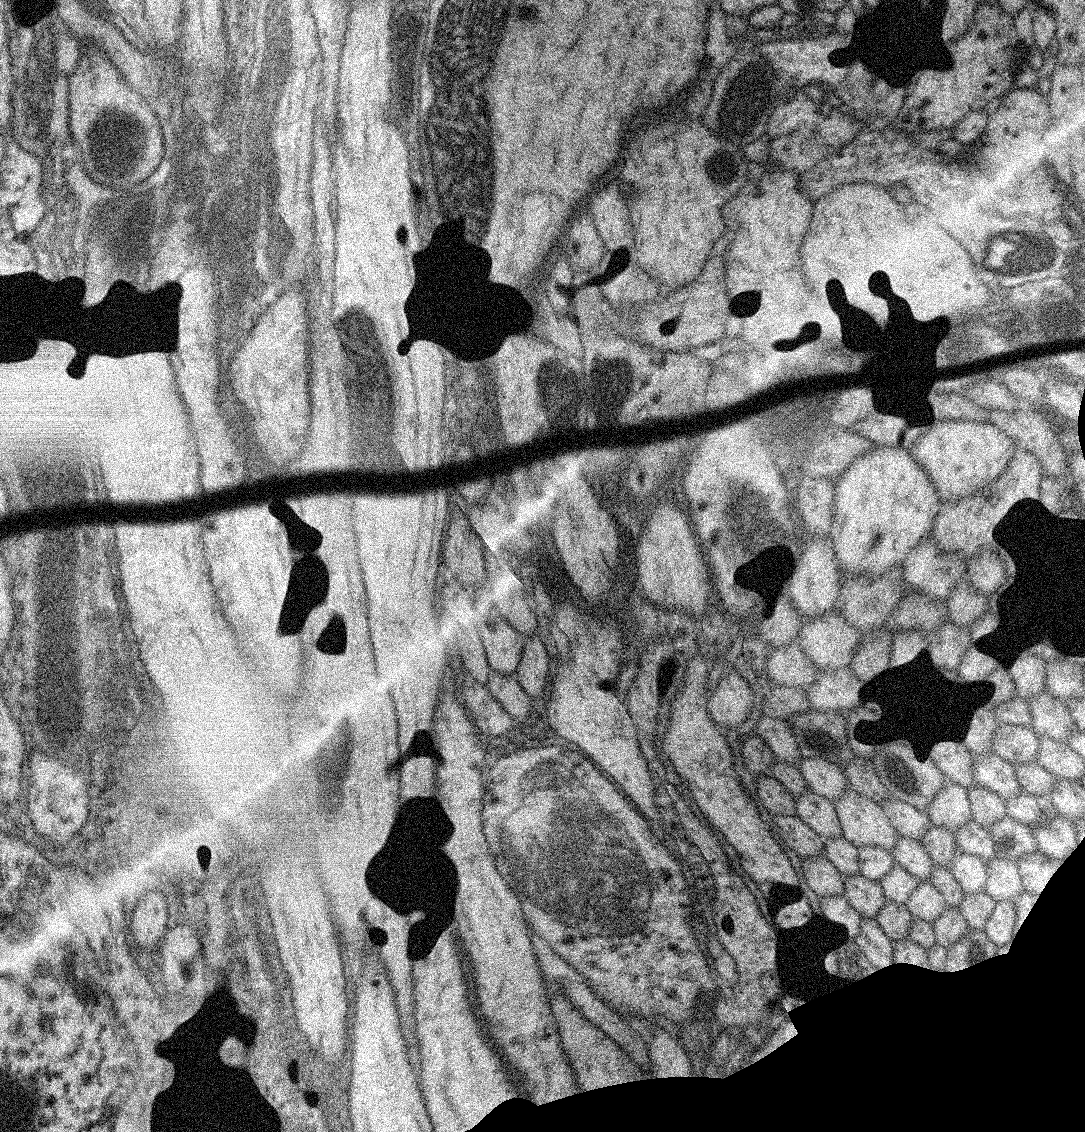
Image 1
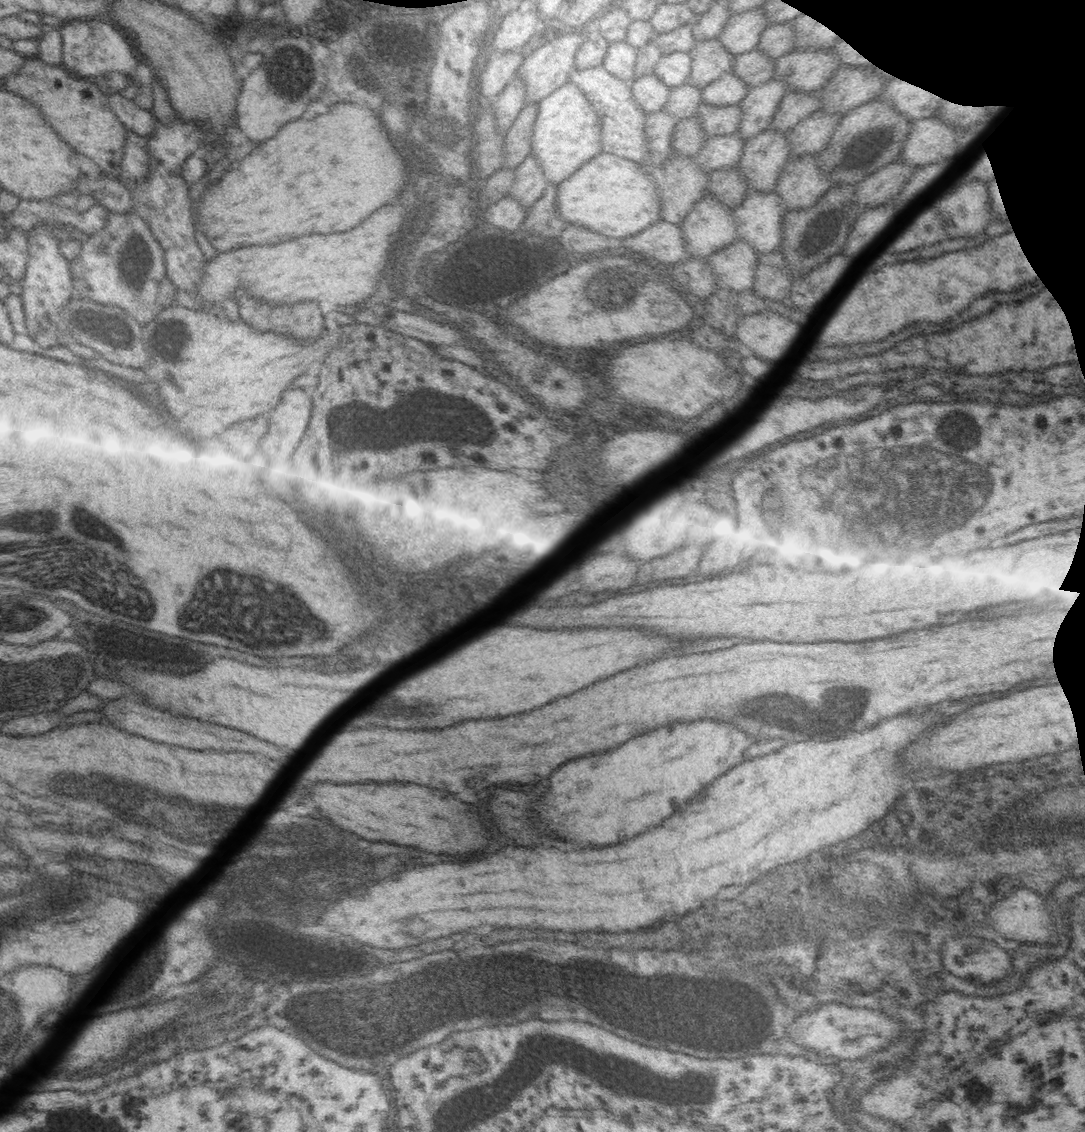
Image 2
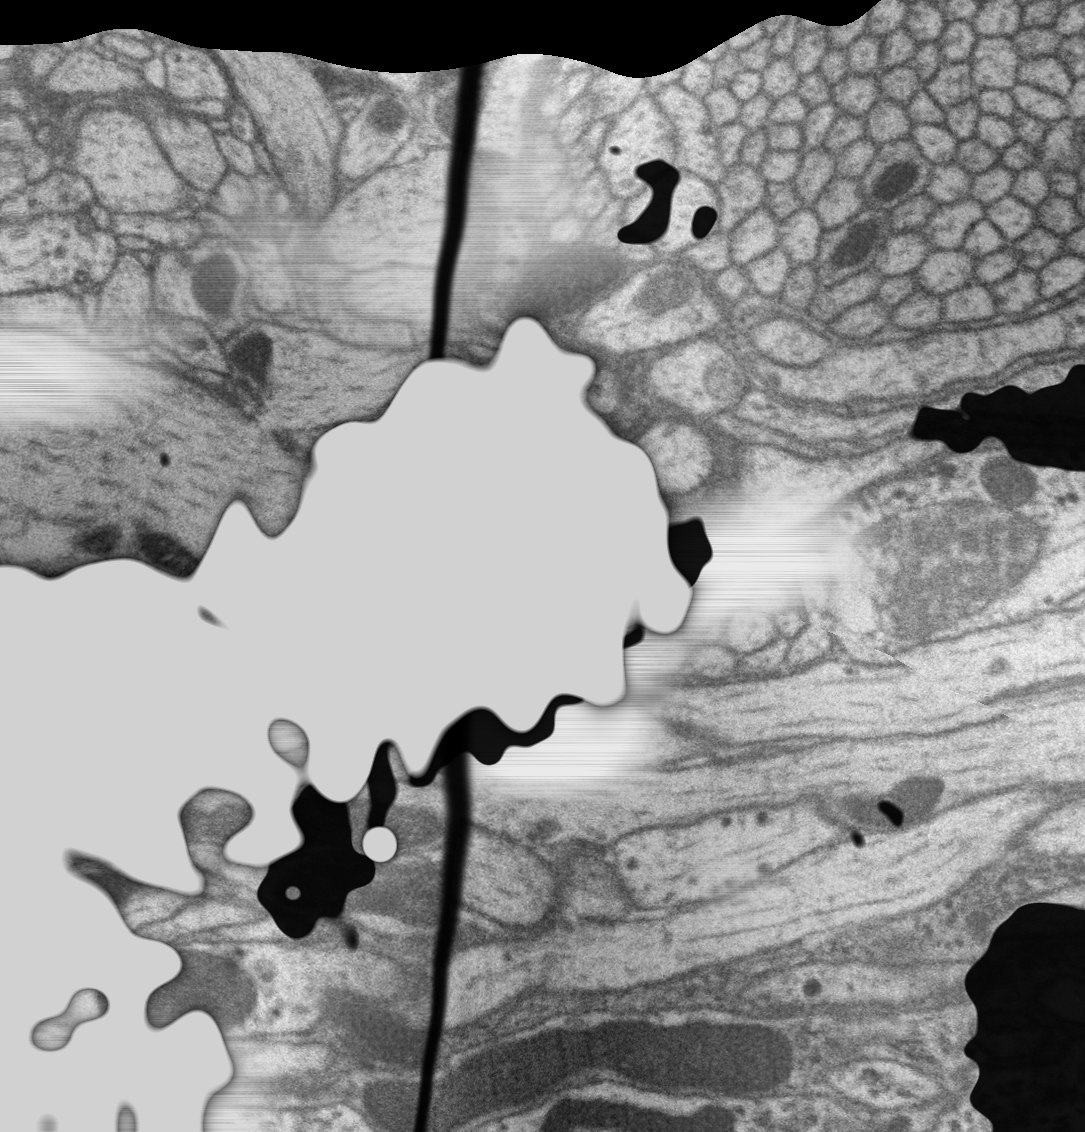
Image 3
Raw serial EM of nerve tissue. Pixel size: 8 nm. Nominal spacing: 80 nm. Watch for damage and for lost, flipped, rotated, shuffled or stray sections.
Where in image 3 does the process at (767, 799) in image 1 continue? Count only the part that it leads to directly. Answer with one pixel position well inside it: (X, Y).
(920, 309)

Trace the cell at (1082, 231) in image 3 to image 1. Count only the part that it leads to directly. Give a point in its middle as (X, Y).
(876, 945)

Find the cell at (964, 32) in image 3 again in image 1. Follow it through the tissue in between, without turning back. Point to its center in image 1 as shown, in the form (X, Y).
(1058, 839)

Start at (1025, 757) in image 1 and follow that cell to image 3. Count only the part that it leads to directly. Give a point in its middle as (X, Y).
(863, 56)

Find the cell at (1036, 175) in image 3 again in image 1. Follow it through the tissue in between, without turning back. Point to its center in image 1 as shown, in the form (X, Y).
(927, 903)

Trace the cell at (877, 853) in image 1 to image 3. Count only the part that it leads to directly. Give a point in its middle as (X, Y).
(985, 237)

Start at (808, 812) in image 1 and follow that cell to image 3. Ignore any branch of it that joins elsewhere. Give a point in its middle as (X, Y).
(946, 270)

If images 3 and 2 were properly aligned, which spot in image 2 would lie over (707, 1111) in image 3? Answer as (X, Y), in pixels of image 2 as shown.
(689, 1070)

